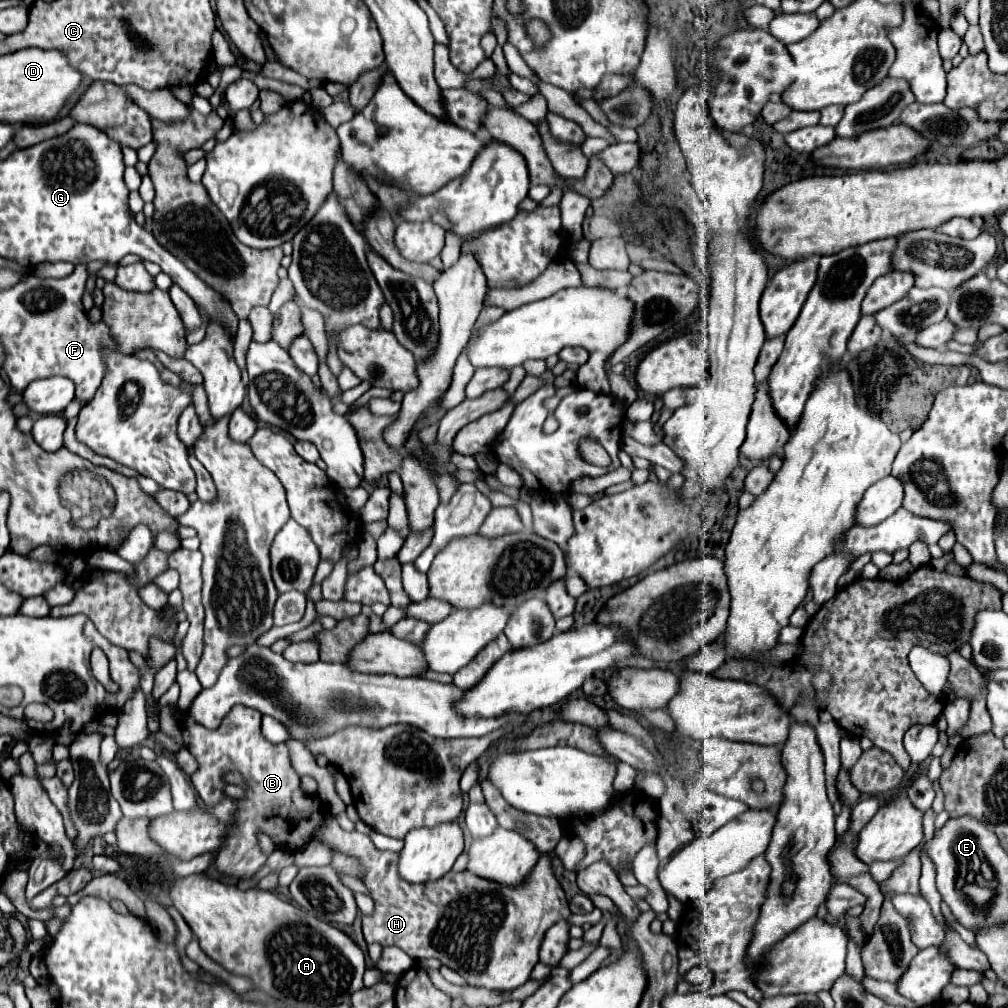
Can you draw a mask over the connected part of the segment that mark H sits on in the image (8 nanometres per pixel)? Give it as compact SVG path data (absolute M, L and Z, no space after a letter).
M334 816L326 820L326 840L336 850L360 858L366 866L364 884L370 888L370 896L376 904L374 914L362 918L366 942L398 946L414 960L438 958L472 986L490 990L514 990L522 986L538 964L546 930L572 916L564 890L554 878L550 860L544 854L528 880L516 888L484 880L468 870L448 872L434 882L412 884L398 874L396 852L378 850L374 842L360 832L344 832Z

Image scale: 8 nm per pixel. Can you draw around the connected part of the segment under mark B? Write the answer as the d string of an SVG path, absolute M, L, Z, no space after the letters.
M234 706L216 730L192 722L188 716L180 724L184 744L198 760L198 770L190 776L190 782L206 806L216 806L220 800L228 798L222 790L228 784L224 780L226 772L240 772L248 786L246 796L236 800L236 818L228 828L224 846L220 846L214 856L216 870L238 880L250 880L266 864L268 856L258 842L260 832L270 836L276 848L286 848L290 852L298 852L310 842L326 844L322 830L326 808L322 800L316 794L300 790L300 776L292 770L286 746L272 744L260 734L260 716L260 712L248 706Z

